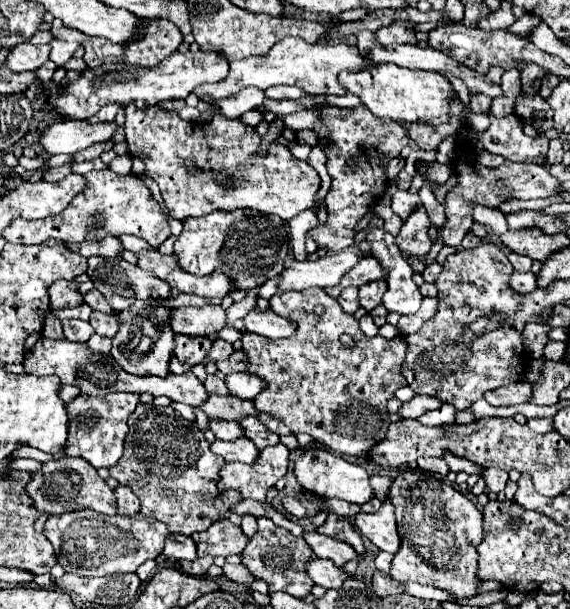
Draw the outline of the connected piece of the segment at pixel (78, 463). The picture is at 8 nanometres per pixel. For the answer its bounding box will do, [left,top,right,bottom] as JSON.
[26,457,116,515]

